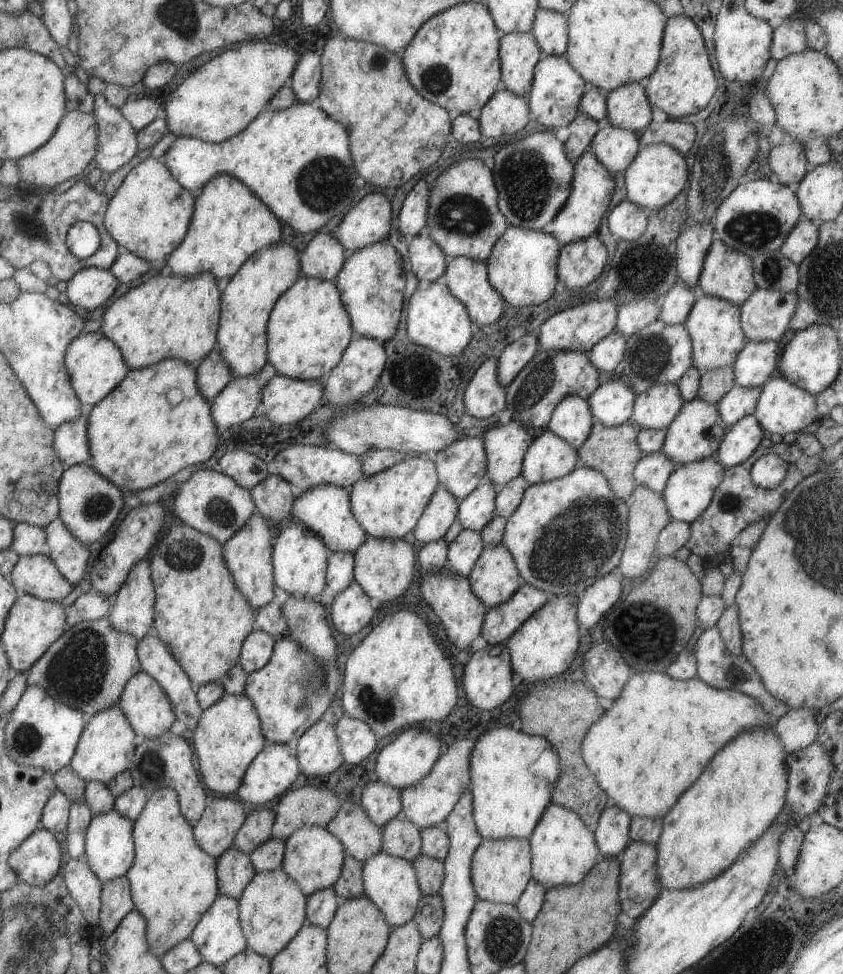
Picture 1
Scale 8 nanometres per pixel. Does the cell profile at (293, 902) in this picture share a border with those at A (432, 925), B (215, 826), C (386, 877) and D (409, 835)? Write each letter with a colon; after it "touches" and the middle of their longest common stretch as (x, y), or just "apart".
A: apart
B: apart
C: apart
D: apart

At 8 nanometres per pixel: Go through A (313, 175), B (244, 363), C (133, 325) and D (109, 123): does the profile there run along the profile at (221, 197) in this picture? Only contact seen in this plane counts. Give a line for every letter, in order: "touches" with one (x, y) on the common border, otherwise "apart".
A: touches (248, 189)
B: touches (247, 257)
C: touches (197, 273)
D: apart

